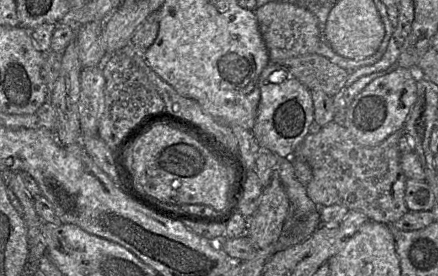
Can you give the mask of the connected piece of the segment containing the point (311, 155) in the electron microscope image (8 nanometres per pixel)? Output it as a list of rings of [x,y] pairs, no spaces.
[[[334,121],[322,128],[313,128],[297,152],[312,169],[312,179],[306,185],[308,197],[317,206],[342,205],[364,213],[369,220],[393,224],[408,211],[405,203],[407,178],[400,167],[398,148],[403,134],[404,129],[400,129],[379,145],[365,147],[357,143],[344,126]]]

